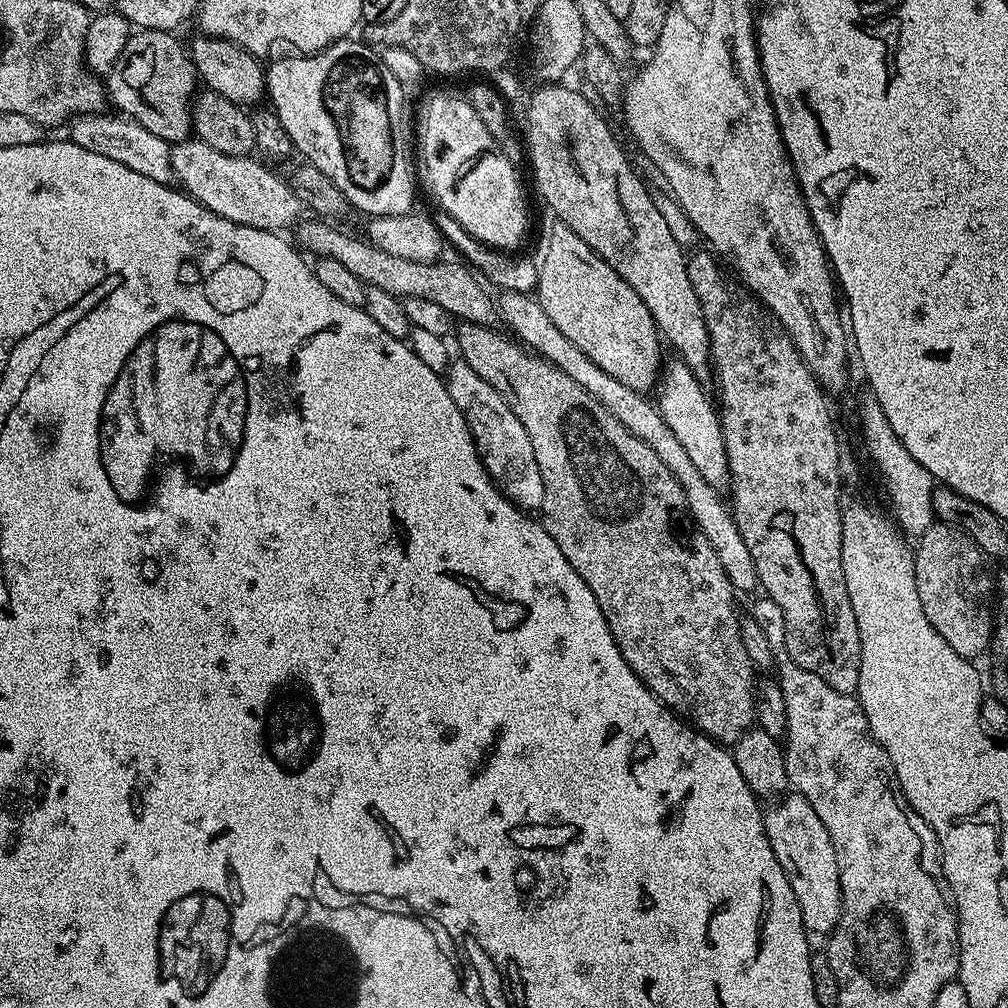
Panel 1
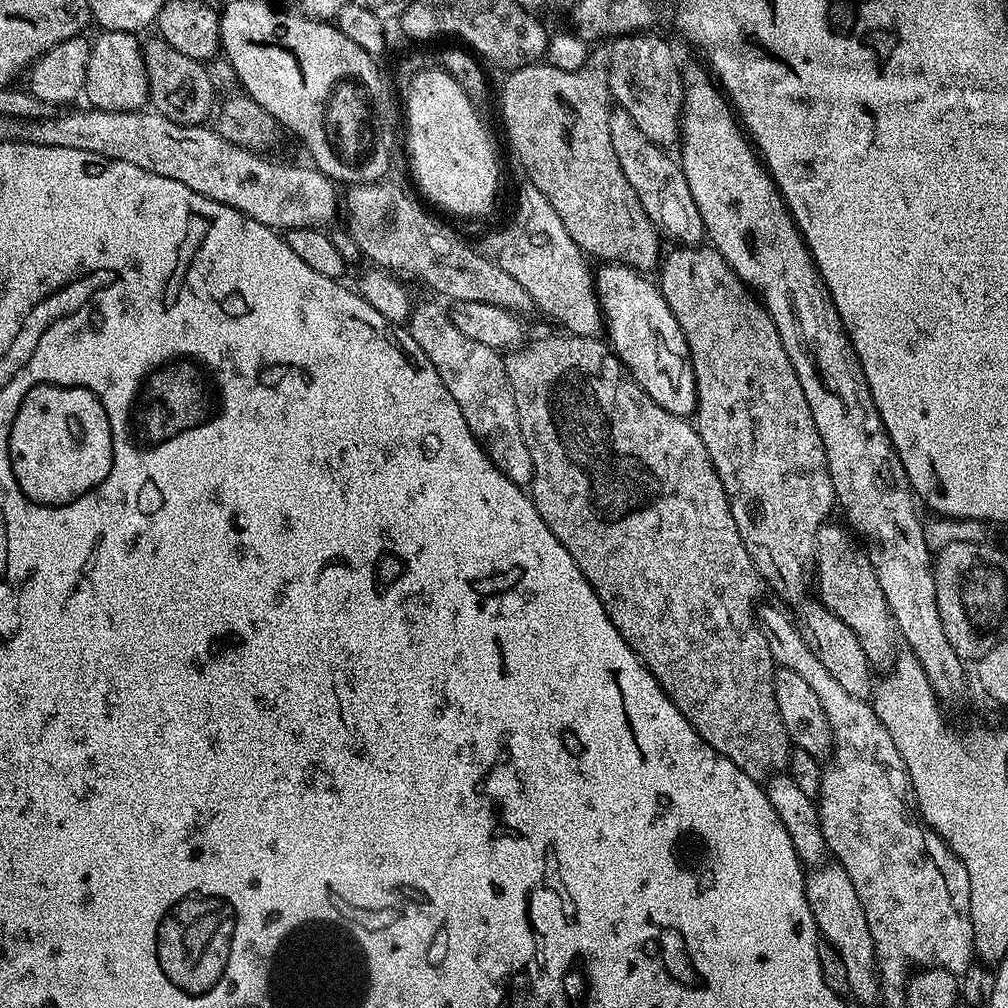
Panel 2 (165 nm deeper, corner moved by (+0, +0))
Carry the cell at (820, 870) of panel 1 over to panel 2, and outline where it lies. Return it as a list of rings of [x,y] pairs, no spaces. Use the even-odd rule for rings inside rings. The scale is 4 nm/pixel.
[[[840,863],[830,864],[813,867],[804,881],[804,892],[808,895],[808,905],[814,914],[816,931],[827,943],[834,946],[834,950],[838,950],[838,954],[842,954],[850,996],[860,1004],[872,1004],[875,1000],[877,1003],[881,999],[882,989],[872,931],[866,922],[862,902],[854,890],[854,882],[850,882],[850,874],[846,874]]]

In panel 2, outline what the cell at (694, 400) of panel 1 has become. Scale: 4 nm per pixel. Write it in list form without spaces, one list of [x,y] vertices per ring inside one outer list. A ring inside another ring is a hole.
[[[607,262],[596,268],[596,296],[600,300],[600,311],[606,321],[606,340],[615,356],[628,367],[628,372],[650,394],[662,410],[670,410],[675,416],[691,417],[696,411],[696,379],[692,369],[692,359],[684,341],[682,330],[670,310],[664,295],[660,293],[655,283],[648,281],[645,273],[637,272],[634,268],[627,268],[624,264],[609,264]]]

